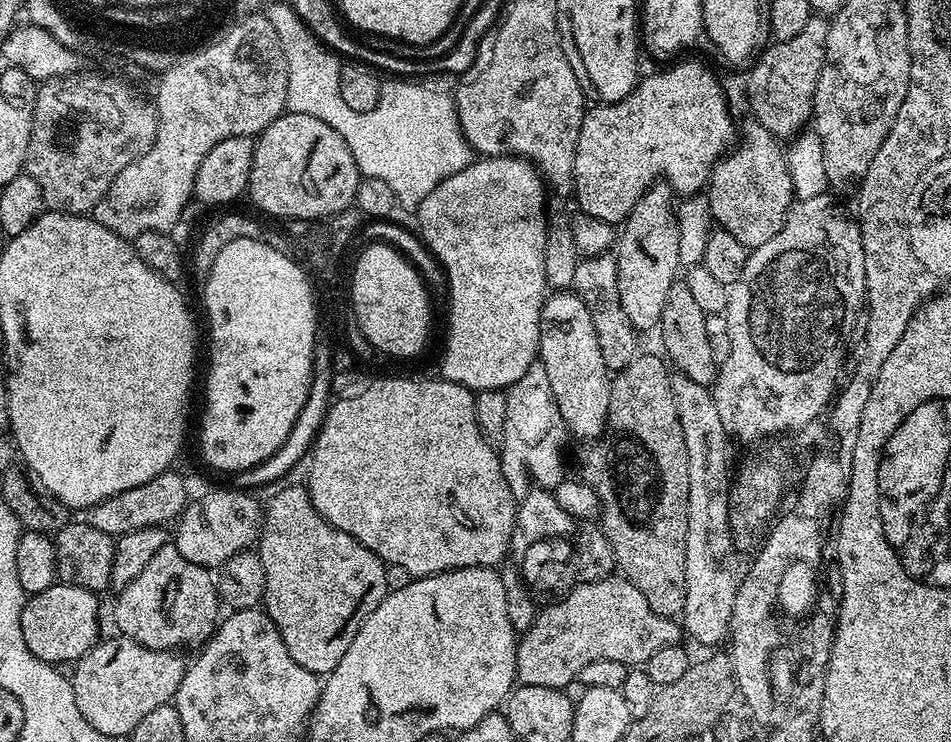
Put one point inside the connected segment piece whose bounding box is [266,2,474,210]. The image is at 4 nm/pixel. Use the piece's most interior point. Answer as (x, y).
(412, 139)

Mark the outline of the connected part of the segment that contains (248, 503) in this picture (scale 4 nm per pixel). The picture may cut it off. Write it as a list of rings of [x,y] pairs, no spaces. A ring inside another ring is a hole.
[[[220,488],[217,492],[208,492],[201,500],[193,499],[188,507],[184,509],[184,513],[180,515],[178,523],[174,528],[174,543],[178,554],[182,554],[182,558],[186,558],[190,562],[194,562],[198,566],[209,570],[219,569],[221,564],[225,564],[230,558],[234,558],[234,554],[245,551],[249,547],[248,544],[257,539],[258,529],[262,519],[261,501],[256,501],[255,495],[249,494],[244,490],[232,488]]]

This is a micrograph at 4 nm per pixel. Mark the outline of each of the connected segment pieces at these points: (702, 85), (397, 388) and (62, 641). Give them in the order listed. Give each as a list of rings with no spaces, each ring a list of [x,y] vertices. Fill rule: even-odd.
[[[684,60],[681,64],[674,65],[673,68],[664,68],[661,72],[652,72],[648,77],[646,76],[637,83],[636,89],[630,94],[626,94],[626,98],[616,100],[612,104],[597,103],[595,105],[597,108],[589,107],[584,114],[582,130],[578,134],[578,146],[576,147],[574,170],[572,171],[575,203],[576,200],[580,203],[578,205],[579,211],[590,214],[594,218],[602,218],[602,222],[613,226],[623,225],[624,219],[630,214],[630,210],[634,210],[638,198],[642,198],[642,194],[646,194],[646,190],[661,178],[666,181],[673,193],[679,194],[681,197],[685,198],[696,193],[703,193],[706,185],[712,179],[712,170],[716,161],[721,159],[733,147],[734,141],[738,136],[738,124],[736,128],[731,114],[728,113],[728,100],[724,97],[724,88],[720,85],[719,78],[702,61]]]
[[[384,376],[381,380],[365,383],[354,398],[340,398],[329,407],[324,415],[320,431],[310,449],[312,465],[308,468],[306,487],[318,514],[326,518],[338,530],[350,534],[366,550],[370,550],[385,565],[393,564],[410,570],[413,578],[433,576],[439,572],[452,572],[456,568],[490,568],[499,565],[503,556],[512,548],[512,538],[516,534],[516,510],[518,499],[511,493],[500,465],[500,453],[493,441],[484,437],[474,414],[476,393],[458,382],[443,378],[437,380],[415,380],[412,376]]]
[[[51,584],[46,590],[38,594],[28,596],[24,601],[22,618],[22,638],[26,638],[26,646],[34,658],[53,666],[64,666],[64,663],[75,662],[83,658],[89,650],[98,642],[100,632],[100,604],[97,593],[86,590],[82,586],[73,584]]]

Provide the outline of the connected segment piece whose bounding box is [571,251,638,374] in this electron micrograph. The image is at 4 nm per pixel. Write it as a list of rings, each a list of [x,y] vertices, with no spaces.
[[[611,251],[601,256],[585,256],[574,270],[574,282],[571,286],[578,299],[585,303],[594,324],[594,334],[598,334],[598,350],[602,350],[602,362],[606,362],[609,373],[621,372],[638,355],[636,336],[638,330],[626,318],[626,310],[622,310],[622,302],[618,294],[618,266],[615,255]]]

